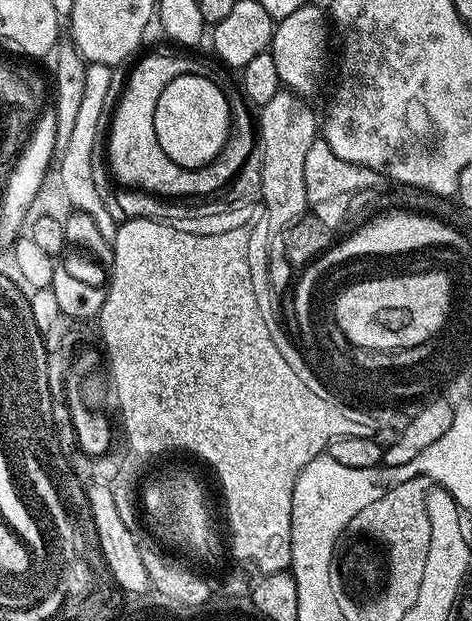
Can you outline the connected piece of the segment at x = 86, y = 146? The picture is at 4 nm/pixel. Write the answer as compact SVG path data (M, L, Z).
M90 63L87 64L85 71L86 89L83 90L82 105L79 106L78 117L75 118L74 133L71 134L64 153L59 156L58 168L73 211L81 211L86 213L86 217L94 217L94 225L98 225L98 233L112 240L118 225L114 217L110 217L106 204L102 202L102 197L98 193L98 174L96 175L95 169L92 168L92 154L96 151L96 138L99 135L101 138L102 135L102 124L106 119L104 106L109 106L110 103L108 94L113 68L107 63Z

